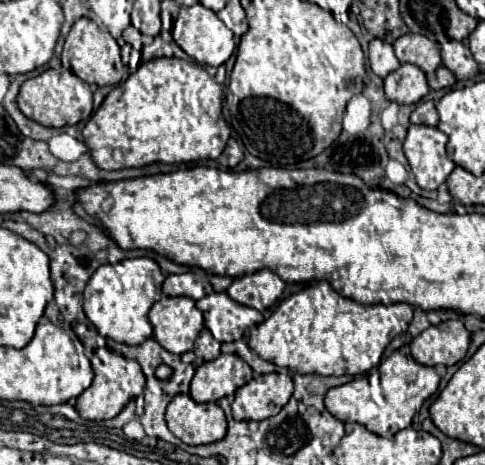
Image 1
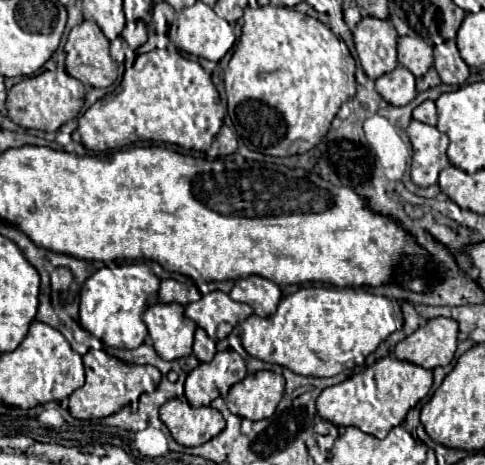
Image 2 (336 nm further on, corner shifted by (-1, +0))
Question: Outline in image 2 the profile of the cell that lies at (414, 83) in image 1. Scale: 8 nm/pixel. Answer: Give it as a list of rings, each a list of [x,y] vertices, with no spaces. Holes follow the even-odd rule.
[[[398,66],[376,80],[376,92],[392,106],[406,106],[416,96],[414,76],[404,66]]]

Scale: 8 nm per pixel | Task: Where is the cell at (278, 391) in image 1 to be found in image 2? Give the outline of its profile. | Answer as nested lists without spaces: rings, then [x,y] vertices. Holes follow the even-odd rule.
[[[272,370],[248,374],[228,392],[226,406],[232,414],[248,420],[264,420],[274,414],[284,394],[284,376]]]

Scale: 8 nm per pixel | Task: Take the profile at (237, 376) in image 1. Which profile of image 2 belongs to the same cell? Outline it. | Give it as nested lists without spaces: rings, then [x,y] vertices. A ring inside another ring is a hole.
[[[234,350],[216,352],[216,358],[196,366],[184,384],[190,406],[208,406],[214,398],[226,398],[232,384],[246,376],[246,362]]]

